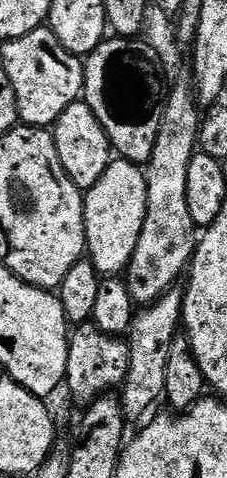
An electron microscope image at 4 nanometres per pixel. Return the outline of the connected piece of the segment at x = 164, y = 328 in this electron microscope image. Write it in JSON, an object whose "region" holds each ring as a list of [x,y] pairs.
{"region":[[[172,287],[149,306],[140,308],[134,314],[129,330],[129,371],[121,386],[121,400],[124,418],[146,418],[151,408],[165,394],[165,367],[169,367],[169,351],[175,337],[180,336],[183,319],[184,290]]]}

